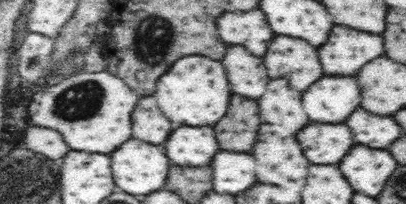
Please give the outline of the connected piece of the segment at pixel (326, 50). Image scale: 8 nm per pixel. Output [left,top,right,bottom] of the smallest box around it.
[319,26,383,76]

